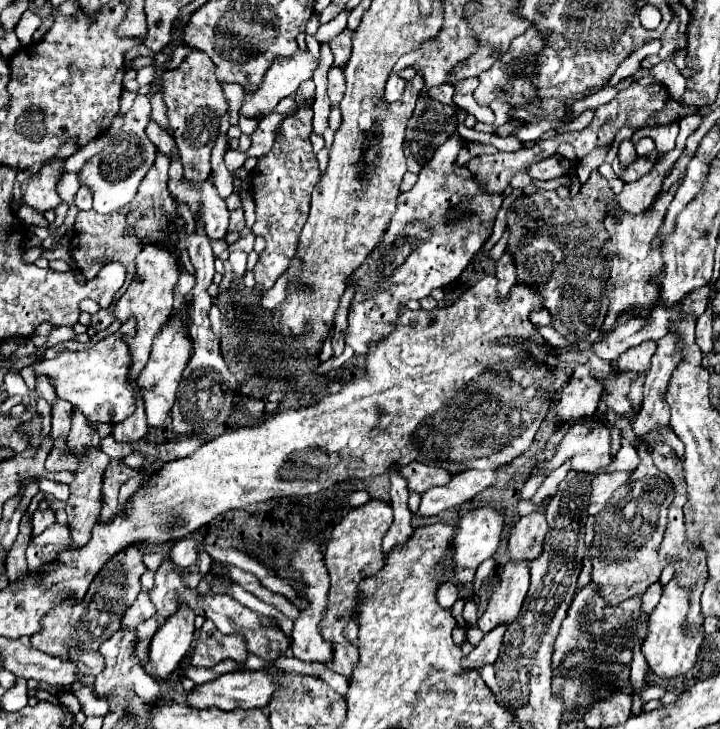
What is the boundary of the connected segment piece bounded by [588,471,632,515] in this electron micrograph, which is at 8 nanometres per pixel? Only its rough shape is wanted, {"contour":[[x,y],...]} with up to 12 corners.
{"contour":[[630,471],[602,473],[592,481],[588,515],[600,513]]}

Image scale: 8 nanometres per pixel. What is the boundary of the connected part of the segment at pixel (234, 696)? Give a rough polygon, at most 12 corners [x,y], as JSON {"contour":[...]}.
{"contour":[[234,671],[196,685],[196,709],[266,707],[278,689],[268,671]]}

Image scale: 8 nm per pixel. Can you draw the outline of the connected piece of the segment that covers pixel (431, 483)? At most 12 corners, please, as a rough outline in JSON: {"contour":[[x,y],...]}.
{"contour":[[418,461],[402,467],[408,489],[424,493],[452,477],[442,467]]}

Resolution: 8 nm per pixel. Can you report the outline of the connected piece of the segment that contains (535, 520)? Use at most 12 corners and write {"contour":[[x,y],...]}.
{"contour":[[550,499],[510,529],[510,559],[534,559],[548,533]]}

